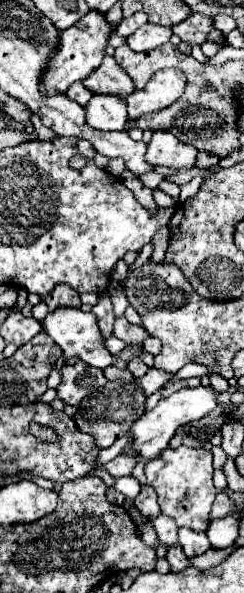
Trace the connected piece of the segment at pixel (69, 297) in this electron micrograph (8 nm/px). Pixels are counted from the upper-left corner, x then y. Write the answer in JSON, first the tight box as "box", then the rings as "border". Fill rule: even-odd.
{"box":[45,286,81,312],"border":[[[57,286],[57,290],[45,298],[45,304],[49,306],[49,312],[57,308],[81,308],[79,294],[75,290],[69,290],[69,286]]]}

